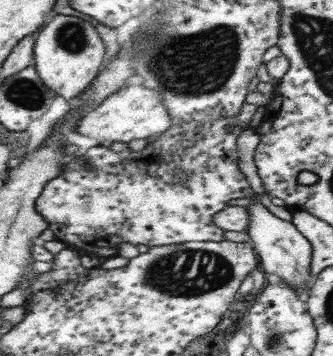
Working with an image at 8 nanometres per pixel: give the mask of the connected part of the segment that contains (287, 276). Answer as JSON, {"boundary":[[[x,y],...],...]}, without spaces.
{"boundary":[[[251,203],[245,207],[245,210],[249,214],[249,223],[245,232],[249,236],[253,251],[259,258],[263,272],[277,276],[283,283],[287,283],[287,287],[291,288],[299,299],[305,299],[312,284],[311,276],[309,276],[312,252],[310,243],[291,222],[277,219],[260,203]]]}

